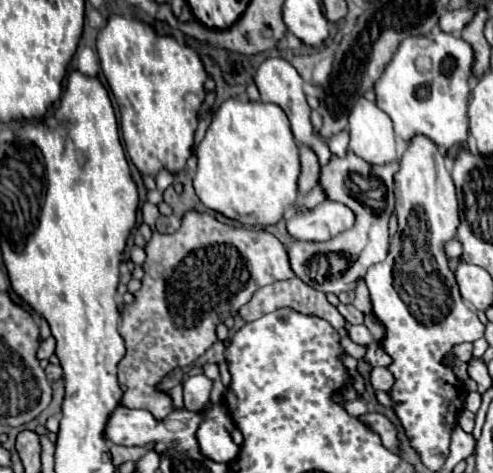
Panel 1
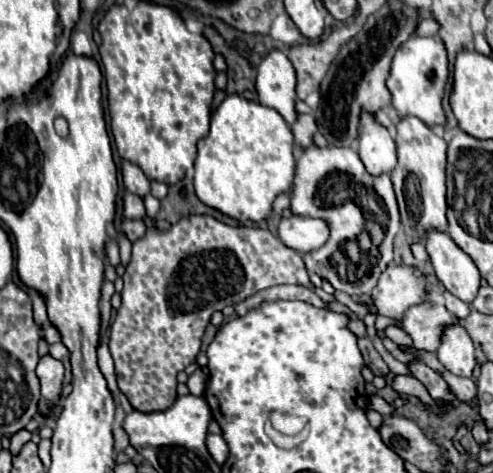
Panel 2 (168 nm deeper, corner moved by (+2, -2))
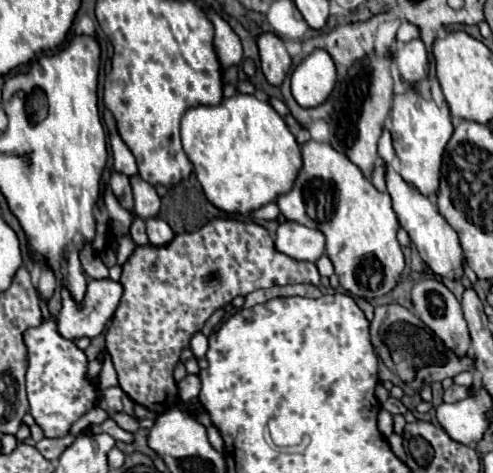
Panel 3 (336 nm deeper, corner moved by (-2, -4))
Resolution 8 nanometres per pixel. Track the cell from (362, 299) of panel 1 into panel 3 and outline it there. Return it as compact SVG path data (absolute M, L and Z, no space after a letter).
M450 385L448 389L444 391L443 402L454 403L462 401L470 395L470 387L464 387L464 385Z

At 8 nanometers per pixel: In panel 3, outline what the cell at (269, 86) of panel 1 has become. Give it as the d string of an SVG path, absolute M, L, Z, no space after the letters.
M264 33L258 37L258 49L260 49L260 59L262 59L262 73L266 81L274 87L282 87L290 67L292 59L286 51L286 45L280 37L274 33Z

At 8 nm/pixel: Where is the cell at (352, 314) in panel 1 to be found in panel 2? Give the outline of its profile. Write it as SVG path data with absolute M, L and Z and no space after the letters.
M190 215L180 219L168 231L156 231L148 227L146 235L132 245L132 259L124 271L122 305L110 327L110 353L116 365L116 377L120 391L128 397L136 411L164 411L176 401L176 373L196 361L202 345L202 335L214 311L222 311L226 305L236 305L252 293L282 285L296 283L318 293L324 301L334 301L332 295L310 283L308 269L298 251L284 247L268 229L260 227L232 227L216 221L210 215Z

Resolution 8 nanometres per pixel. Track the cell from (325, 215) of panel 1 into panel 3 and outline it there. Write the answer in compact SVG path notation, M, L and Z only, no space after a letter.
M286 221L276 231L276 249L298 261L318 261L324 253L326 237L320 229L310 229L296 221Z

